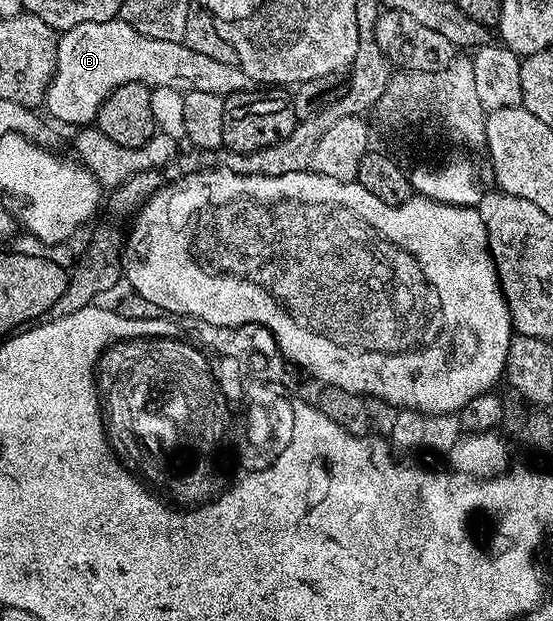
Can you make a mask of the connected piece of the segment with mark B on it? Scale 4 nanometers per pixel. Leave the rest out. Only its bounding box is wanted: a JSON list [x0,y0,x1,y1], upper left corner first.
[45,17,252,125]

